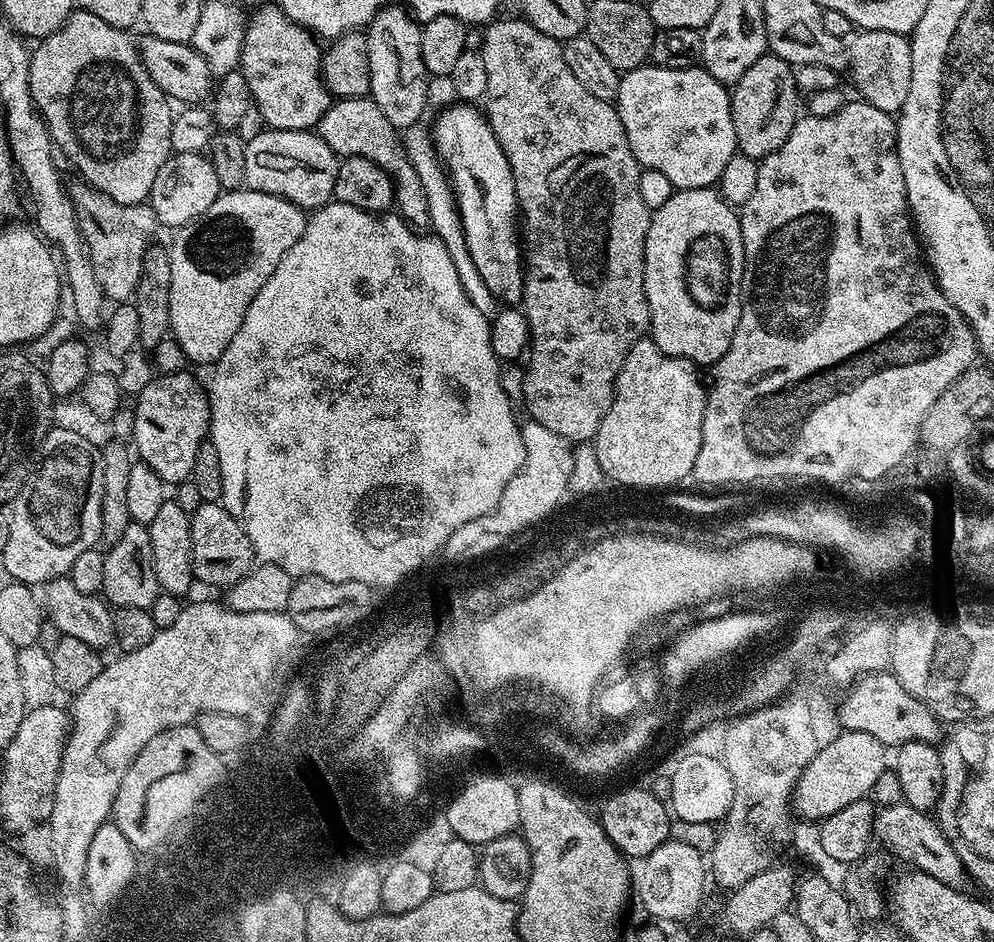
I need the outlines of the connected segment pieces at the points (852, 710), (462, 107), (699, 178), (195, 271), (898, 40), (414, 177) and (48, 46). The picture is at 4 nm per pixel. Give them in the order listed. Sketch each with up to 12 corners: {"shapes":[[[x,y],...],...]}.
{"shapes":[[[891,671],[843,693],[841,729],[885,746],[941,739],[940,719]],[[479,107],[430,128],[470,258],[524,299],[510,162]],[[702,66],[623,73],[641,169],[710,188],[737,155],[732,98]],[[221,191],[173,235],[170,336],[212,366],[305,209]],[[861,31],[850,48],[859,99],[899,113],[910,94],[912,42]],[[370,96],[333,101],[314,131],[337,156],[382,166],[397,213],[430,226],[401,133]],[[74,10],[30,94],[79,179],[142,204],[173,155],[133,33]]]}

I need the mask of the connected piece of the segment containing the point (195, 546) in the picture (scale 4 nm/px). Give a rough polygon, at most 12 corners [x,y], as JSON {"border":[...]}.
{"border":[[223,503],[190,513],[192,574],[227,590],[256,551]]}

